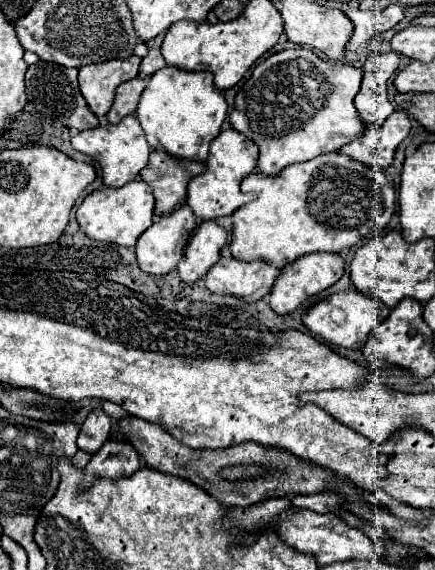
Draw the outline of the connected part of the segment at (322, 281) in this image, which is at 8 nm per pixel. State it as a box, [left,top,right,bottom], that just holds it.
[269,253,345,315]

